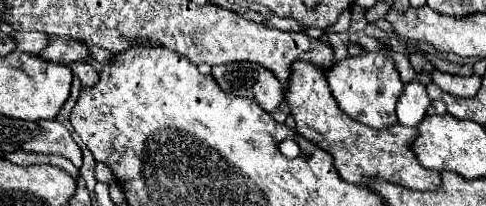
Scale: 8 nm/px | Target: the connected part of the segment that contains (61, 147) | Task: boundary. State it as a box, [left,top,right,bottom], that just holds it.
[21,121,81,169]

